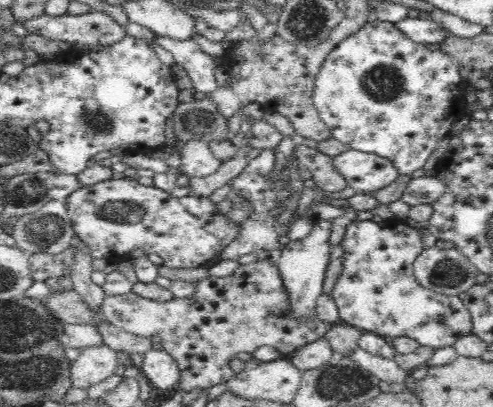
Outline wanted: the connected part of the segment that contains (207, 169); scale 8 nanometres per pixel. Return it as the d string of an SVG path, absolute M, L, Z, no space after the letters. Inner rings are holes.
M193 140L186 142L175 163L189 178L208 178L220 169L221 159L214 156L208 143Z

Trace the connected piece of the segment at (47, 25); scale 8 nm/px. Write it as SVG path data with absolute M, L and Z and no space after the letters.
M93 10L82 15L42 16L23 22L28 33L38 34L47 39L75 44L102 44L109 46L120 42L127 34L125 28L110 16Z

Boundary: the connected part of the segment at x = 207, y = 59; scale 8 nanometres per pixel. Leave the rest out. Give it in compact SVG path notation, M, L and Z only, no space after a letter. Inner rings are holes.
M158 37L155 43L171 52L176 64L186 70L196 91L209 95L219 87L216 68L220 67L220 59L216 61L212 54L202 51L194 38L178 40Z

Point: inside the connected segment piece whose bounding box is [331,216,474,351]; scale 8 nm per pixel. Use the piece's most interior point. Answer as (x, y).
(378, 292)

